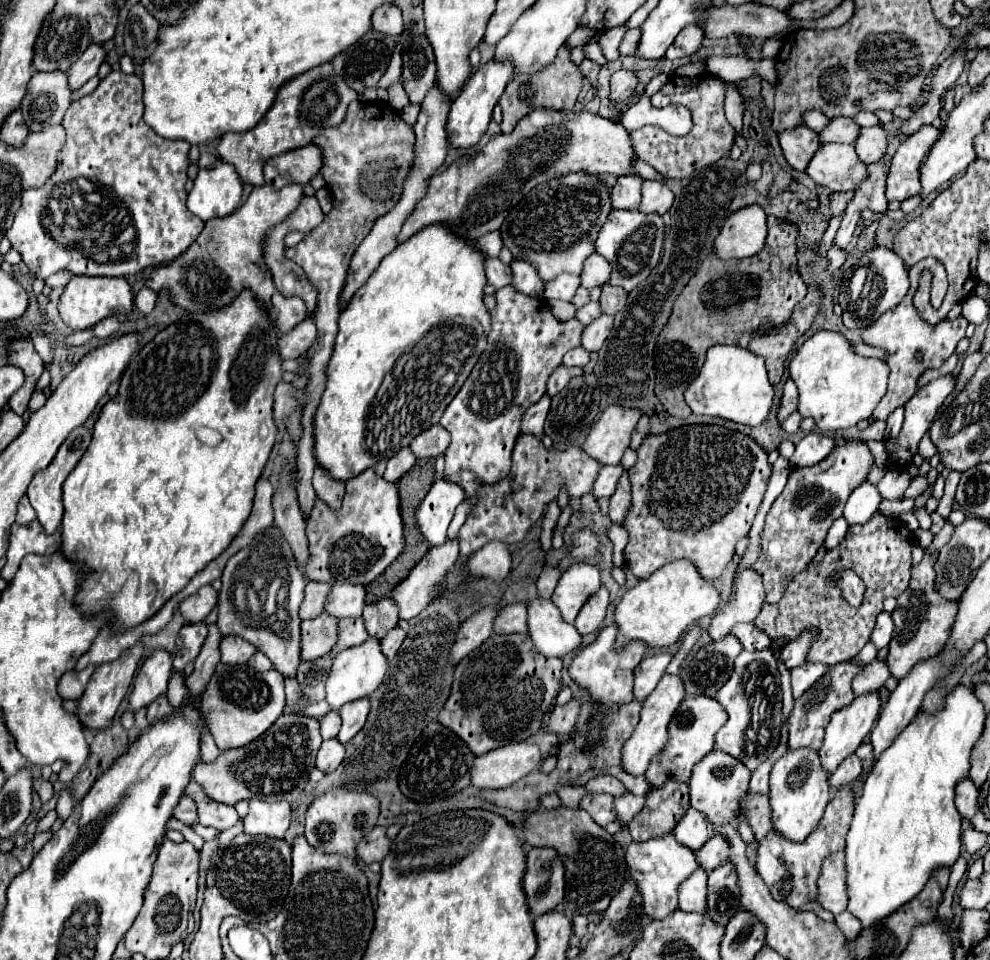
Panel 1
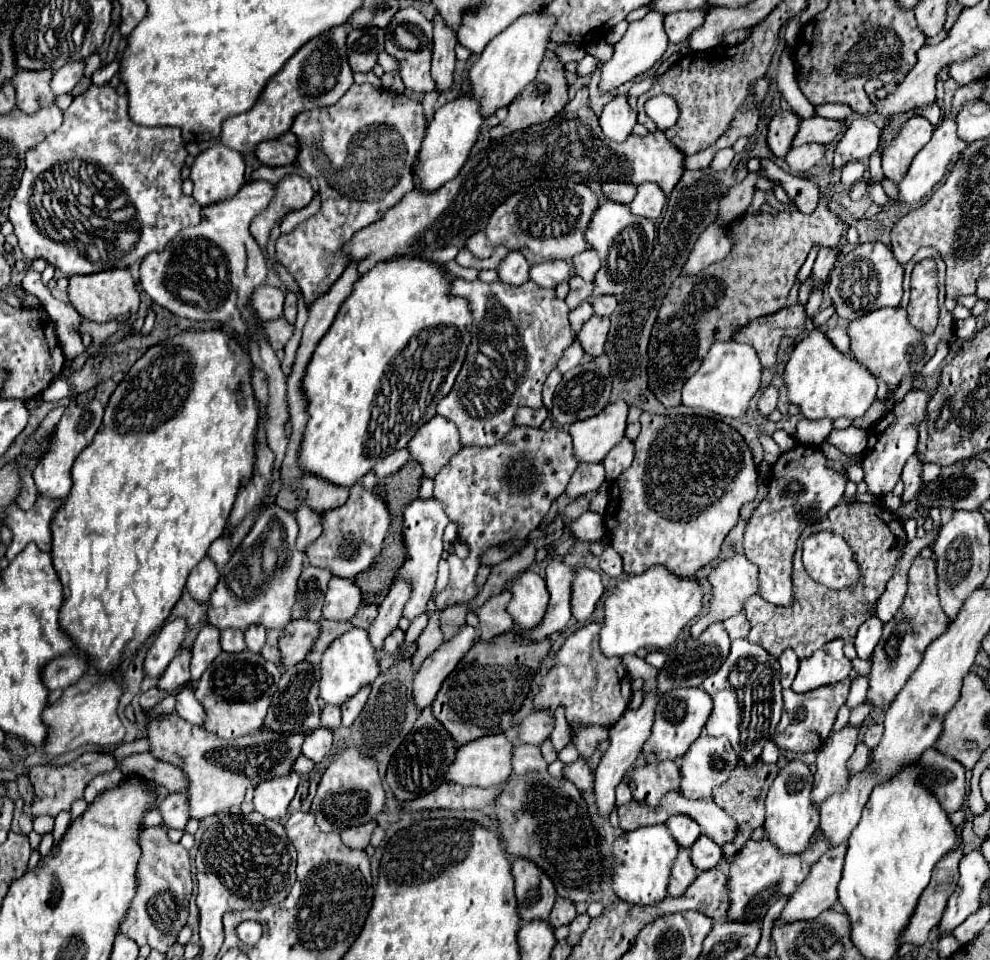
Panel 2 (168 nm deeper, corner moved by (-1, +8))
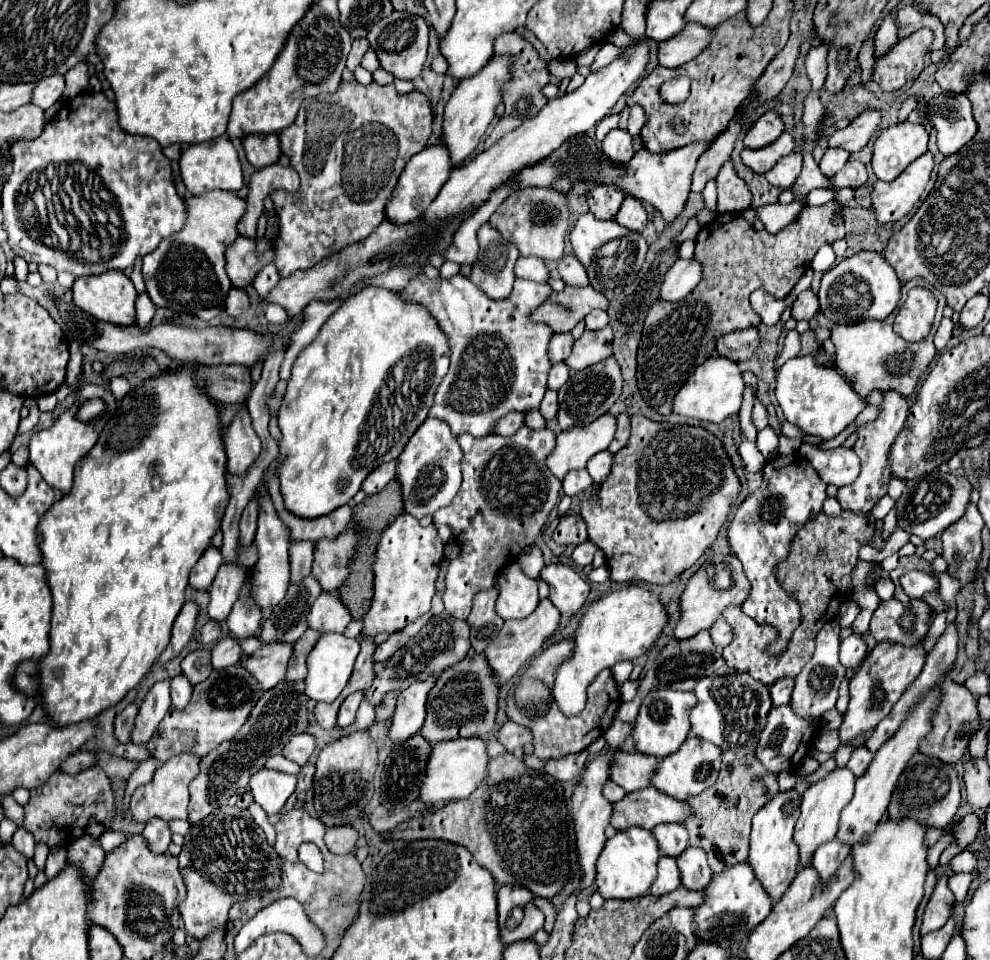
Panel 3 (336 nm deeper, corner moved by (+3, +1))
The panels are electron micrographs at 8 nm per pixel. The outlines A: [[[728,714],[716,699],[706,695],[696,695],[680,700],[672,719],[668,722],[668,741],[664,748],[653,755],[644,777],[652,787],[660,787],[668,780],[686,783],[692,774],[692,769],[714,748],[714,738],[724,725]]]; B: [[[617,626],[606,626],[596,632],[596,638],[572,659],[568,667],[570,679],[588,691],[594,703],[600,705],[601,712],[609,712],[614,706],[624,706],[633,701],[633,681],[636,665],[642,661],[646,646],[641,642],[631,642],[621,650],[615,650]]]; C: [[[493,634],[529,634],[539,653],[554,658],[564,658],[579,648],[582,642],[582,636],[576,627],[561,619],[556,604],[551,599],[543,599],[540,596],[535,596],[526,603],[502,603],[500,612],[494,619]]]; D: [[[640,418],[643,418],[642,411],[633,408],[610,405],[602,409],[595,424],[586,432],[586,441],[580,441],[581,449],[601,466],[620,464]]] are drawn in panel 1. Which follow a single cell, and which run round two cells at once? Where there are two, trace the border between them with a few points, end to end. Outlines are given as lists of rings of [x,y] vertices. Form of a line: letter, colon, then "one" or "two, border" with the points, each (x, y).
A: one
B: one
C: two, border (526, 603), (526, 626), (529, 633)
D: one

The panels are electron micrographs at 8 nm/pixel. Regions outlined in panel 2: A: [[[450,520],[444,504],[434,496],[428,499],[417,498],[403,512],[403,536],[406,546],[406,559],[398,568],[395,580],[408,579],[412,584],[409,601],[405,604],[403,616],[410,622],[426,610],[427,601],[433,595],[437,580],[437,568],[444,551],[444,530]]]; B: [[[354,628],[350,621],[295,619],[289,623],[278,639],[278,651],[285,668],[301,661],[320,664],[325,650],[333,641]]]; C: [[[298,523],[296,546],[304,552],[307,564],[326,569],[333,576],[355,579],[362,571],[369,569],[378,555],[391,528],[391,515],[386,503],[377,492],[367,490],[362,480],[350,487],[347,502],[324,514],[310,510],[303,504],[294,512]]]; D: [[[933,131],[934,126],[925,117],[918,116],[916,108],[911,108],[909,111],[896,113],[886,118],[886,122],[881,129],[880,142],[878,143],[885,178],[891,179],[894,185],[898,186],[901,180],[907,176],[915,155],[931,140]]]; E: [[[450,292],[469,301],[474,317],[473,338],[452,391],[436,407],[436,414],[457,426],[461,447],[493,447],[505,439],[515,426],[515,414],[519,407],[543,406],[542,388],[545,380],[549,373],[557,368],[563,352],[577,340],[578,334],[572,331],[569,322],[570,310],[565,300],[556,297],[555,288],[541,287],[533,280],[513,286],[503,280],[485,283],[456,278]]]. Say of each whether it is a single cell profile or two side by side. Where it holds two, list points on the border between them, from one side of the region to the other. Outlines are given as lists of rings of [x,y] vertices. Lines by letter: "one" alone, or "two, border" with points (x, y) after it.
A: one
B: two, border (320, 620), (320, 632), (312, 648), (307, 653), (306, 659)
C: two, border (322, 514), (320, 534), (304, 549), (304, 552)
D: two, border (917, 116), (913, 116), (903, 125), (899, 134), (886, 147), (882, 155)
E: one

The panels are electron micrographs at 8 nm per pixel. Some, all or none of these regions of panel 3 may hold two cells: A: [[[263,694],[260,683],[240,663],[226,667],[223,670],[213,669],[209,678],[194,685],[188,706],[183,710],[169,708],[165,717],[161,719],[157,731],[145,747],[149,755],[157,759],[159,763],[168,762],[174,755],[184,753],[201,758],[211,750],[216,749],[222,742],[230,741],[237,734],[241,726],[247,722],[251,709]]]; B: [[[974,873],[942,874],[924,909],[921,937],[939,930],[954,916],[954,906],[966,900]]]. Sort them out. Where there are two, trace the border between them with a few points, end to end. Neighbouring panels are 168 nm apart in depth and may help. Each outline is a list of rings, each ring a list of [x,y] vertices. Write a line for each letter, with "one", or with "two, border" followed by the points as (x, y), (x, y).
A: one
B: two, border (948, 875), (947, 884), (952, 892), (955, 904)

